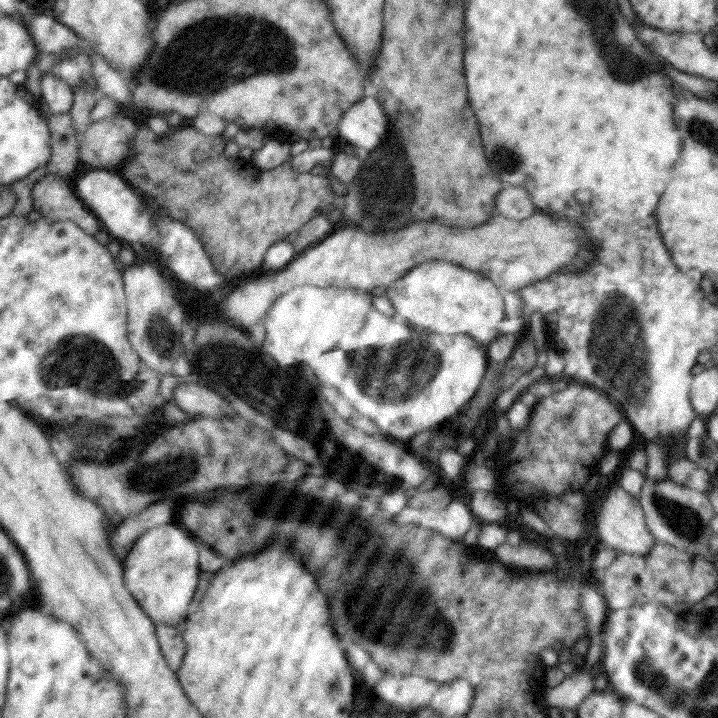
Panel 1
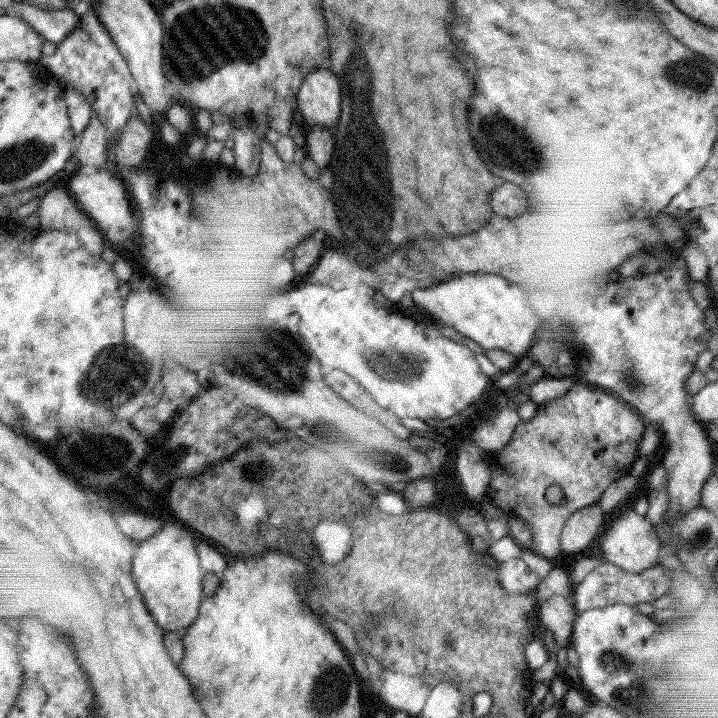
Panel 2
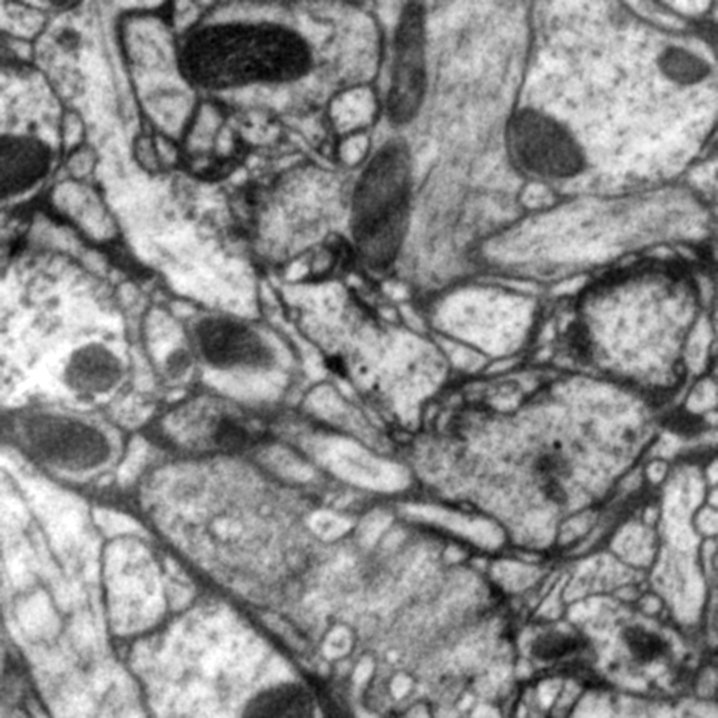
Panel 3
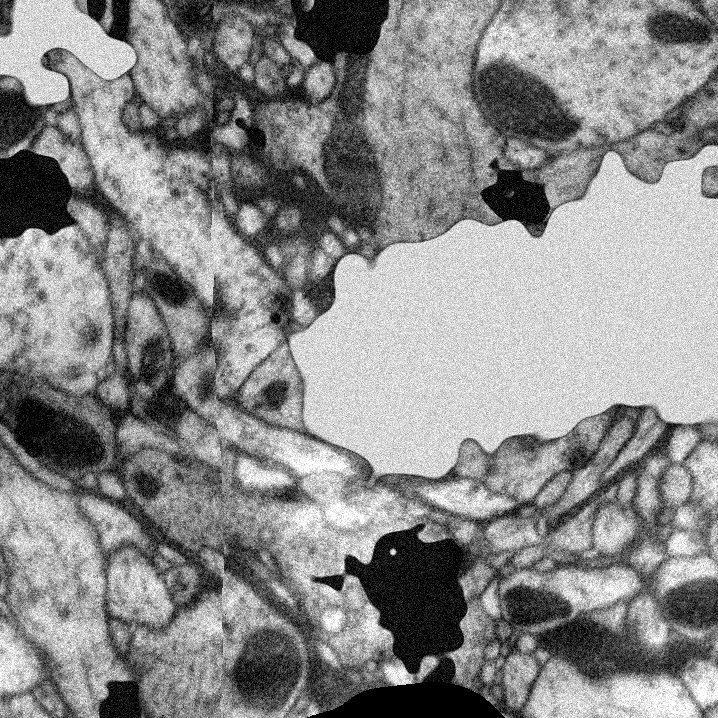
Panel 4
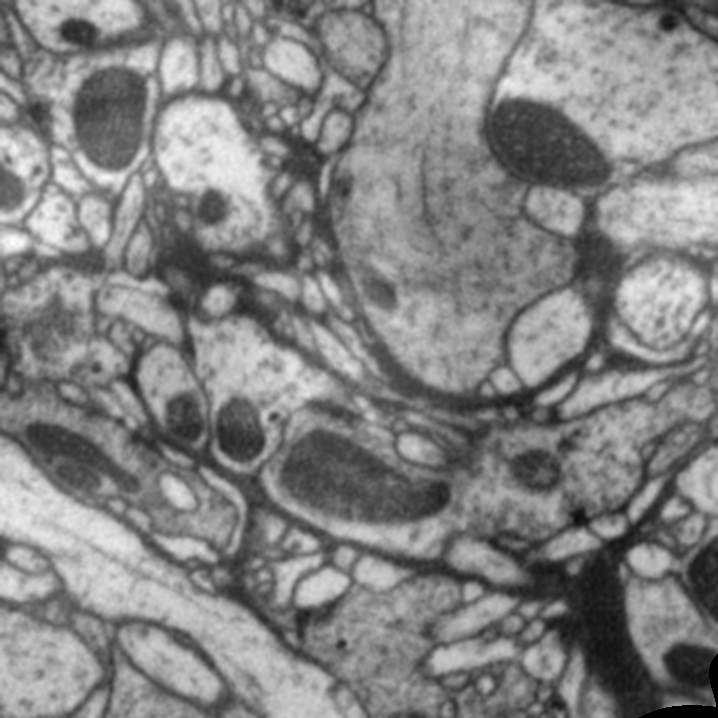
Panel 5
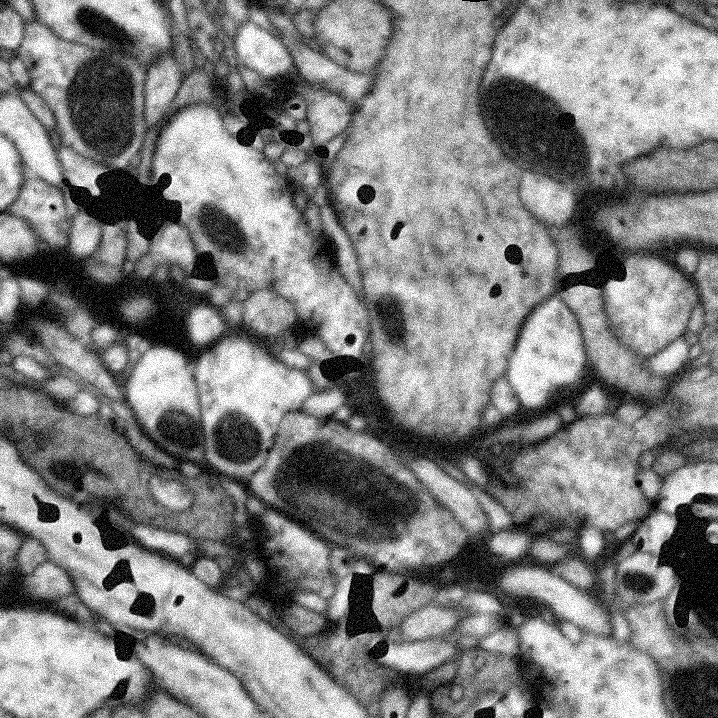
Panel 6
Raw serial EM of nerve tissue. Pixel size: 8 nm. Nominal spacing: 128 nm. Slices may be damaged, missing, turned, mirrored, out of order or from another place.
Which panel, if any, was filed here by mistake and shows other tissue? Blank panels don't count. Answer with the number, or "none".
none

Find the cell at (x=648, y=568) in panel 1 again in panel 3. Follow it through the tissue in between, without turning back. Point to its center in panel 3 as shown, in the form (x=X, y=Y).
(x=597, y=573)

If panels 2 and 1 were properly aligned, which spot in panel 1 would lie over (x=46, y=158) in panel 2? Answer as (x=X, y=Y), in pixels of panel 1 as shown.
(x=30, y=162)

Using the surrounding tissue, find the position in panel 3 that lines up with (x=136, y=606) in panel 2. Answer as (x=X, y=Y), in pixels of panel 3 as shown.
(x=96, y=599)

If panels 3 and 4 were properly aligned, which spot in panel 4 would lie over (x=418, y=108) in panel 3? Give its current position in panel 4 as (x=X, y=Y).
(x=379, y=58)

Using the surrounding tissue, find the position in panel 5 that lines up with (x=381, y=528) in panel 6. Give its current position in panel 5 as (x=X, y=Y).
(x=390, y=529)

